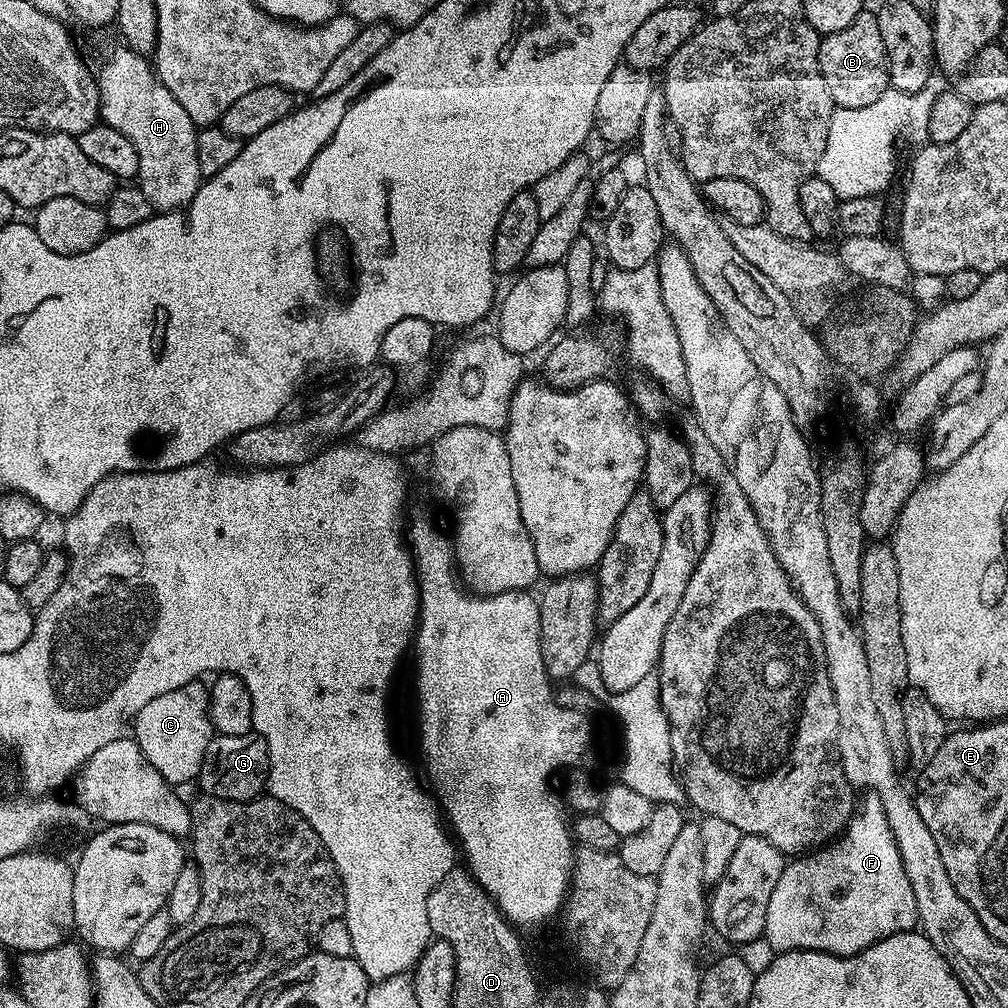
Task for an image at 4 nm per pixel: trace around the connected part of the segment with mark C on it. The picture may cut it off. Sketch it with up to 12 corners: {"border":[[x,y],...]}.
{"border":[[200,680],[146,702],[132,723],[173,786],[199,777],[216,735]]}

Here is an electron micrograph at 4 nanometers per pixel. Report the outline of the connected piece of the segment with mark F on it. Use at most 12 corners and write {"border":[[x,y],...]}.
{"border":[[875,794],[784,865],[763,937],[853,956],[917,927]]}

